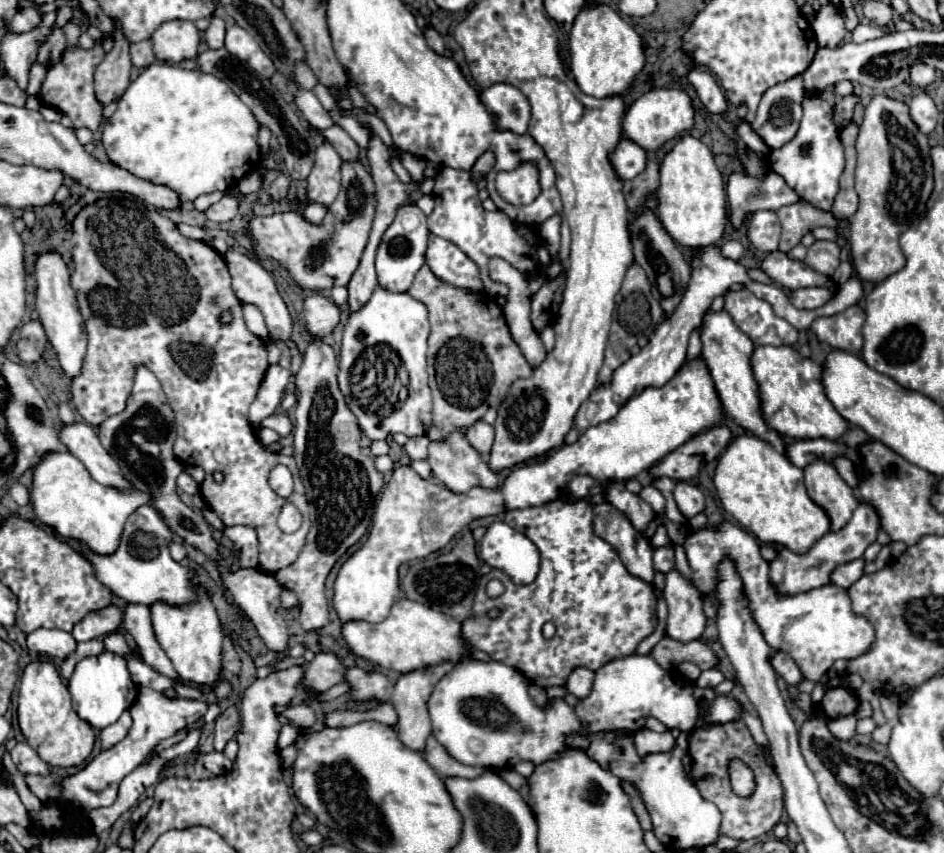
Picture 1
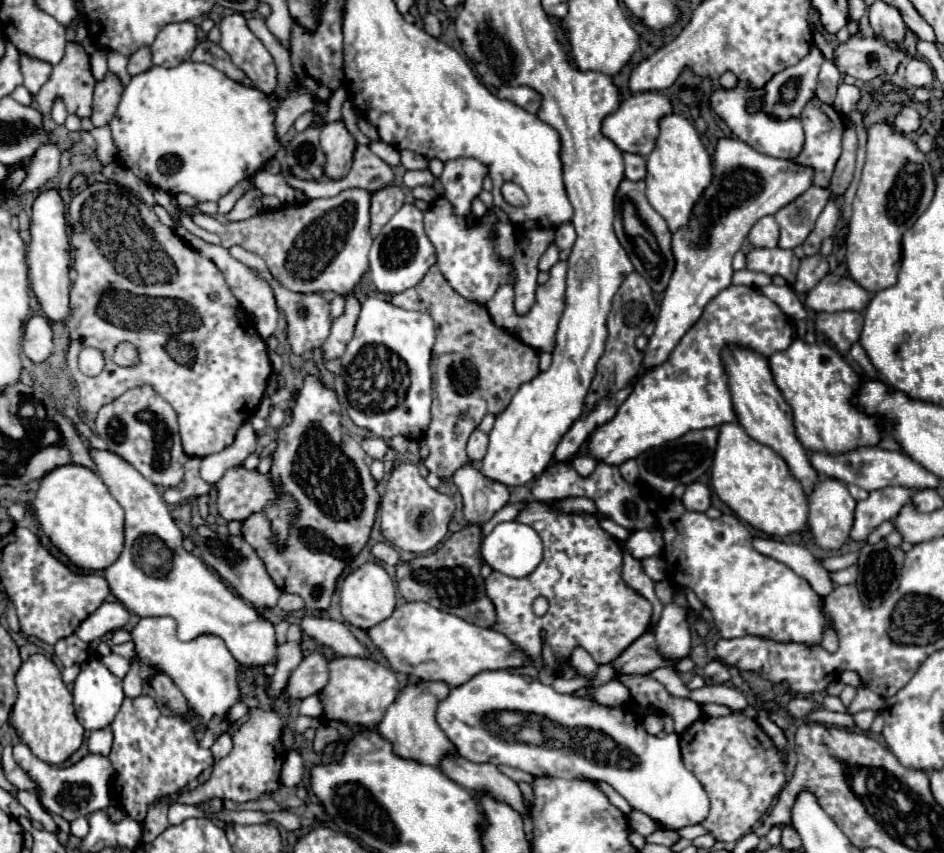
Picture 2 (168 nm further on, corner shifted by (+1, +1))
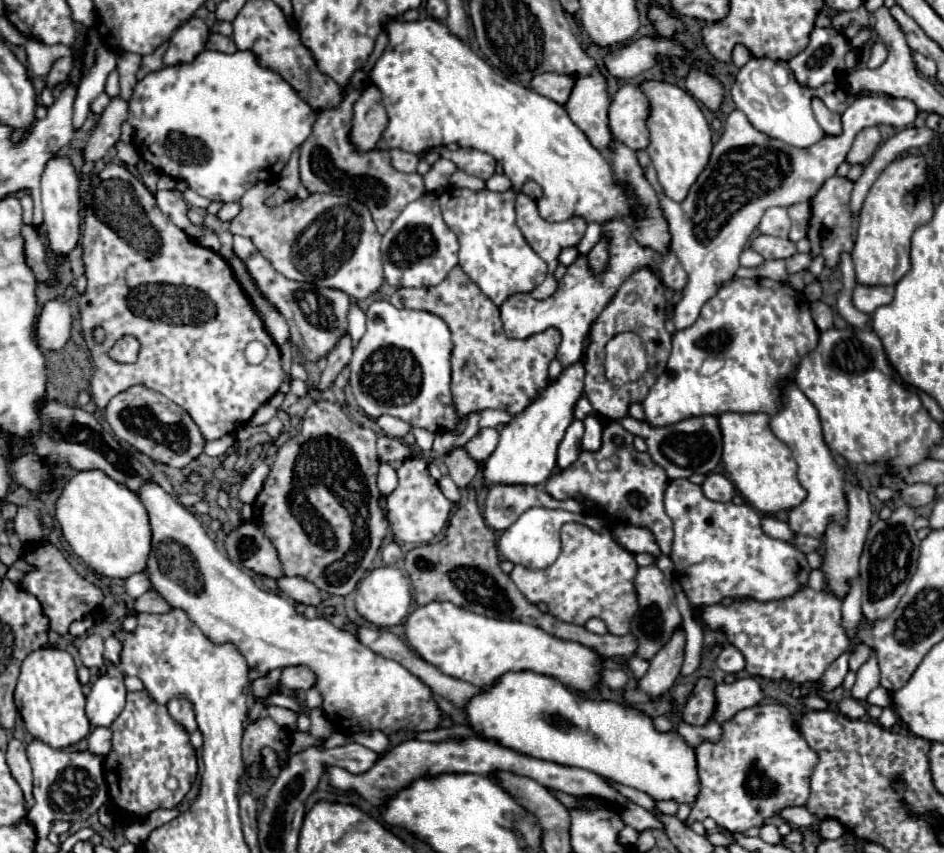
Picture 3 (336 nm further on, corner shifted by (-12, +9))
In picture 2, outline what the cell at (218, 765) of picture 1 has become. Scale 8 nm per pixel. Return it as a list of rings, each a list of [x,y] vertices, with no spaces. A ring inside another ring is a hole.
[[[138,696],[138,698],[126,698],[120,714],[116,714],[112,722],[112,732],[114,732],[114,744],[112,744],[112,764],[116,766],[116,778],[112,786],[112,796],[118,800],[118,804],[124,808],[124,812],[136,820],[142,822],[146,818],[146,810],[154,800],[160,800],[164,796],[180,792],[190,780],[198,778],[206,768],[214,764],[214,756],[208,748],[202,748],[194,736],[194,728],[186,718],[180,716],[168,716],[164,714],[156,700],[150,696]]]

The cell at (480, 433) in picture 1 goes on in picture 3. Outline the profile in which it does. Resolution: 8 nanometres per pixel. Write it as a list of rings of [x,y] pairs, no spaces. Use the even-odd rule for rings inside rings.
[[[485,428],[479,430],[463,448],[467,450],[469,458],[473,458],[475,462],[483,462],[485,458],[489,458],[489,454],[493,454],[497,442],[499,442],[499,432],[495,428]]]

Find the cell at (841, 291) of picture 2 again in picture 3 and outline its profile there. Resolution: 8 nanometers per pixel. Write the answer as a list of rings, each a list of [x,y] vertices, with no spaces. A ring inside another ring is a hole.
[[[855,286],[853,292],[853,304],[857,310],[865,312],[865,314],[873,314],[877,308],[889,304],[893,300],[895,294],[895,286]]]

